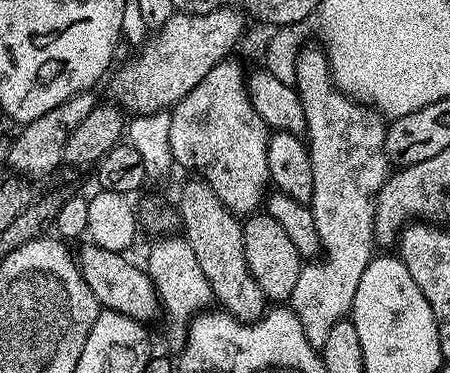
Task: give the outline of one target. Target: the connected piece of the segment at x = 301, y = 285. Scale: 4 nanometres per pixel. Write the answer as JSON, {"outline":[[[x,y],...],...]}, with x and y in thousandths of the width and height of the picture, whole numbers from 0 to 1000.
{"outline":[[[671,123],[660,142],[656,231],[678,306],[691,475],[700,475],[687,558],[700,587],[700,625],[709,625],[713,681],[702,700],[671,713],[638,812],[664,850],[682,914],[711,936],[736,893],[736,871],[782,836],[798,743],[833,689],[829,539],[869,466],[869,440],[856,408],[860,330],[847,300],[764,255],[740,223],[720,134],[693,123]]]}

